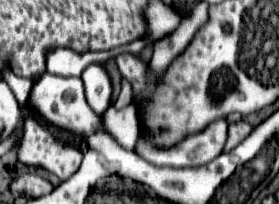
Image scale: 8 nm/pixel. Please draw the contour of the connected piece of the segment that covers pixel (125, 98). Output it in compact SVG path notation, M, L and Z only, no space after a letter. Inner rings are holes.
M123 79L123 85L121 85L121 93L119 93L119 99L113 103L117 109L123 109L127 105L133 103L133 87L127 79Z

